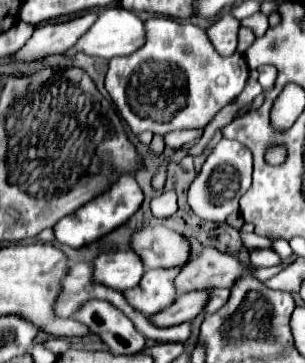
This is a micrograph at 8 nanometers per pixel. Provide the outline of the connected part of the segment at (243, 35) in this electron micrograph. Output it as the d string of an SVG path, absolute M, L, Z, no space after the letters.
M241 26L241 28L239 28L239 48L237 48L237 50L243 54L253 42L255 42L255 34L253 34L249 28L243 28L243 26Z

